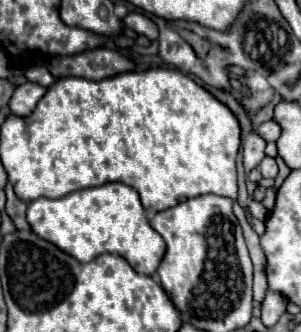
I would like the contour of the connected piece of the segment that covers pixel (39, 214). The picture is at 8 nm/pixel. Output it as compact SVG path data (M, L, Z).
M110 182L110 184L96 186L96 188L76 190L76 192L62 196L62 198L38 198L28 204L26 218L28 218L32 232L36 232L42 240L56 244L62 252L68 252L78 262L90 262L104 252L110 252L110 254L116 252L118 256L126 258L128 264L136 272L152 276L156 272L156 268L160 266L160 260L164 258L164 252L166 252L164 238L148 224L148 218L146 218L142 204L140 204L138 192L122 182Z

